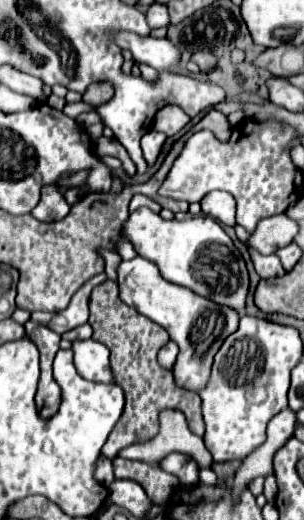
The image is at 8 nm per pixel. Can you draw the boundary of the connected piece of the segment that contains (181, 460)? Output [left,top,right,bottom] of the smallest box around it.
[162,454,198,488]

